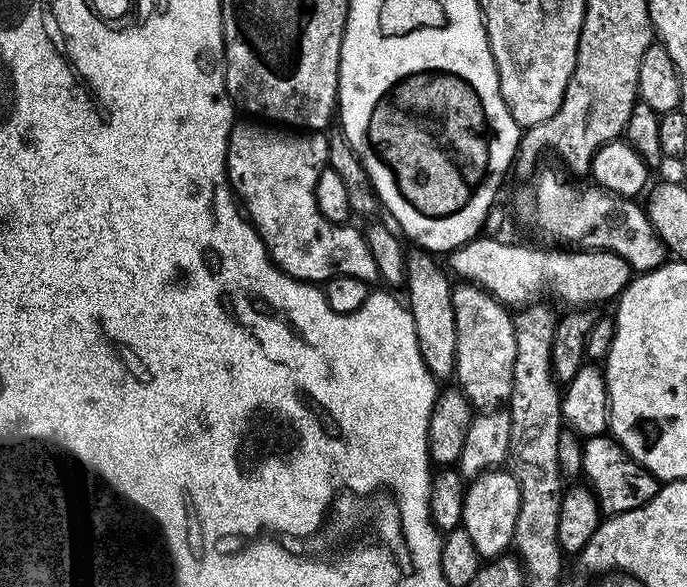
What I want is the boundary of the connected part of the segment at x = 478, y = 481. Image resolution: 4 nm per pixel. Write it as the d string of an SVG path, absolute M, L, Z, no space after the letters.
M508 470L481 472L465 487L460 523L470 534L470 542L485 561L503 556L513 547L514 522L518 522L520 487Z

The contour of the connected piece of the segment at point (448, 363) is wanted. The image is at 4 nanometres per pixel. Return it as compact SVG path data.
M414 248L407 253L407 274L404 288L408 290L406 304L414 318L415 336L418 338L419 352L428 371L437 379L449 378L455 371L456 363L456 320L452 306L452 282L449 275L442 272L437 260L430 252Z

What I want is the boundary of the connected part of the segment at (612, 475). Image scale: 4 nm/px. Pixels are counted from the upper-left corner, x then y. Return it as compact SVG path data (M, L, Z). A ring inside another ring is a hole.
M611 435L590 436L583 441L584 471L583 479L587 487L596 496L596 504L605 517L626 514L626 510L634 510L659 490L661 481L652 476L638 462L634 462L624 453L624 447L612 439ZM588 479L588 480L587 480Z

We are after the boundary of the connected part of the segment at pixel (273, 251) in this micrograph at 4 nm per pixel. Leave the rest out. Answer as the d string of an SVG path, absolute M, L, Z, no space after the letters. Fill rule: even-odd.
M260 122L248 123L252 124L237 123L228 139L228 182L232 186L237 201L242 205L247 219L262 238L268 251L268 257L275 262L276 267L282 269L287 276L293 276L295 280L305 282L327 282L334 276L353 276L365 282L375 281L378 277L378 266L374 266L374 254L370 254L370 246L364 240L363 231L359 227L352 228L353 226L348 224L332 224L326 218L322 218L318 210L316 187L318 186L318 174L322 174L322 170L328 163L328 136L320 130L285 130L280 126L265 126Z

